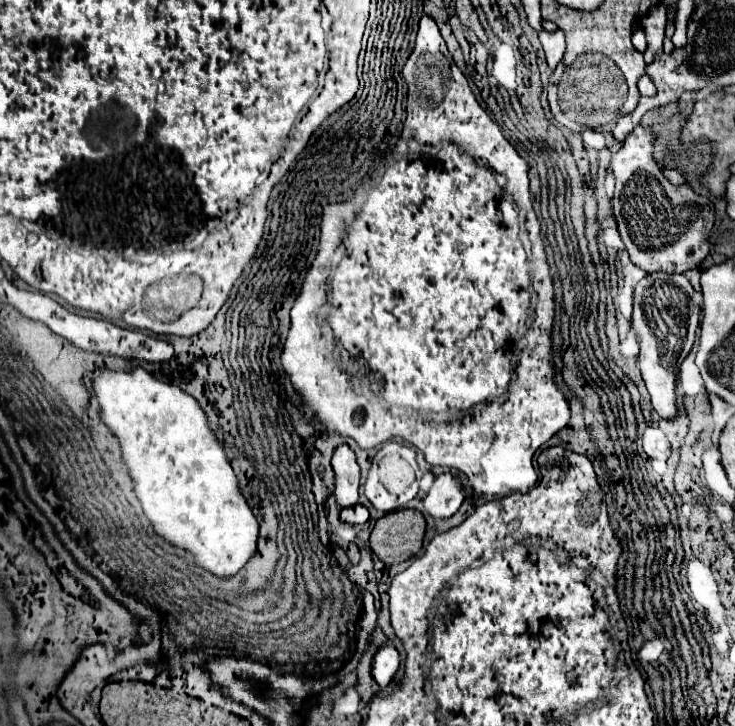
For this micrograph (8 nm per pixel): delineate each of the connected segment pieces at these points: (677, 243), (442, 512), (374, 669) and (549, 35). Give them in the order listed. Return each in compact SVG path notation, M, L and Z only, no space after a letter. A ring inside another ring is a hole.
M635 127L623 147L613 155L611 169L617 177L615 193L613 193L613 213L619 225L621 239L625 243L625 251L629 253L631 261L645 269L647 273L685 273L689 269L695 269L703 263L703 259L709 253L709 233L715 223L715 209L709 207L709 199L703 195L697 195L691 187L673 187L667 177L661 173L657 161L651 157L655 145L655 135L649 129Z
M443 473L435 477L433 487L423 499L423 505L431 517L449 519L453 513L457 513L463 501L465 501L465 491L461 483L453 475Z
M383 645L377 649L377 653L373 655L373 663L371 663L371 677L377 681L379 687L387 687L399 667L399 653L393 645Z
M561 29L543 31L543 33L539 33L539 39L541 39L541 45L545 49L549 67L555 69L557 63L563 59L563 53L565 53L565 33Z

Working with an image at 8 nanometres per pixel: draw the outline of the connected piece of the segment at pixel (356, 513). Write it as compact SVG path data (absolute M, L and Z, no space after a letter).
M353 505L353 507L347 507L347 509L341 509L341 515L339 515L341 521L345 523L365 523L369 519L369 511L363 507L363 505Z

